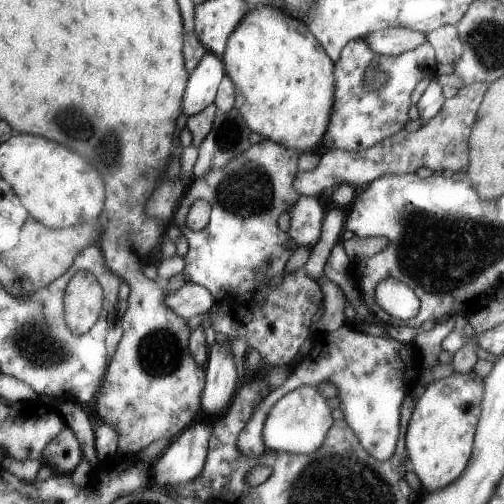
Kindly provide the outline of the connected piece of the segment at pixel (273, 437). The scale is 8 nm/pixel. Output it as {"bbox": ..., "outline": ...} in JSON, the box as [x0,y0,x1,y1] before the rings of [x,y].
{"bbox":[262,385,333,455],"outline":[[[302,385],[276,402],[264,423],[262,438],[267,451],[307,455],[317,451],[333,426],[332,409],[318,391],[318,385]]]}

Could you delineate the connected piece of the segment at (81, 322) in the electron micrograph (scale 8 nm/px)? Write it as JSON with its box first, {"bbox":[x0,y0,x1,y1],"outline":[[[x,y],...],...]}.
{"bbox":[62,272,103,334],"outline":[[[76,272],[68,282],[62,299],[68,328],[75,334],[88,332],[101,315],[103,288],[91,272]]]}

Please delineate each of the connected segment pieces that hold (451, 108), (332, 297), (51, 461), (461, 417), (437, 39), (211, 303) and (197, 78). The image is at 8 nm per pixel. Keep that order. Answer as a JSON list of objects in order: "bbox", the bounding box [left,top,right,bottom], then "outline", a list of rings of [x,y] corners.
[{"bbox":[294,82,489,197],"outline":[[[477,82],[458,89],[456,95],[445,99],[438,114],[424,123],[415,132],[406,129],[387,136],[366,151],[345,151],[342,149],[325,149],[320,152],[320,162],[311,171],[298,171],[294,184],[304,196],[316,197],[327,187],[348,183],[360,186],[370,184],[382,175],[401,175],[415,173],[418,168],[430,168],[434,173],[444,170],[452,172],[466,170],[470,159],[469,139],[472,136],[473,124],[477,120],[481,103],[488,93],[489,84]]]},{"bbox":[306,274,347,335],"outline":[[[310,274],[306,275],[320,285],[324,295],[325,311],[316,321],[315,331],[324,335],[346,324],[345,308],[347,299],[344,291],[326,277],[317,279],[312,278]]]},{"bbox":[43,426,83,475],"outline":[[[66,426],[60,435],[52,439],[43,452],[43,463],[55,474],[70,475],[80,464],[83,452],[80,441]]]},{"bbox":[405,370,485,492],"outline":[[[473,370],[451,375],[430,383],[425,394],[415,402],[405,441],[422,489],[436,492],[448,486],[465,472],[473,454],[477,424],[481,418],[481,400],[485,381]]]},{"bbox":[426,25,463,65],"outline":[[[442,25],[426,32],[427,41],[436,49],[437,64],[453,65],[463,53],[462,39],[458,36],[456,25]]]},{"bbox":[165,283,216,320],"outline":[[[184,283],[176,292],[165,294],[165,302],[171,311],[174,311],[184,320],[198,314],[210,312],[216,305],[216,298],[206,287],[196,283]]]},{"bbox":[184,50,225,117],"outline":[[[207,50],[190,73],[189,86],[185,92],[184,114],[188,117],[197,115],[216,102],[217,91],[220,90],[221,80],[225,75],[224,61]]]}]

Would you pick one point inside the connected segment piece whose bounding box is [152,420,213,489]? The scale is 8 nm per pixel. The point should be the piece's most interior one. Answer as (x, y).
(184, 458)

